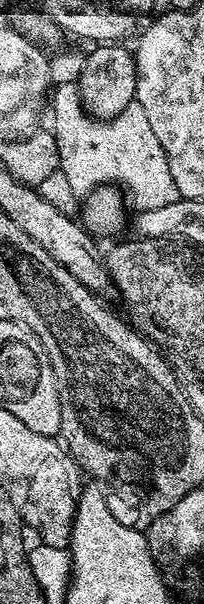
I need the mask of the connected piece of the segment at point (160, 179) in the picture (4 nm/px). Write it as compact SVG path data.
M58 83L53 89L51 132L58 142L59 171L61 175L65 174L66 185L78 197L88 195L106 181L116 181L126 192L129 190L133 194L138 212L162 208L181 198L175 177L171 177L167 157L159 145L159 137L155 137L147 122L147 113L143 113L137 102L127 104L123 113L115 118L102 121L83 113L75 83Z

